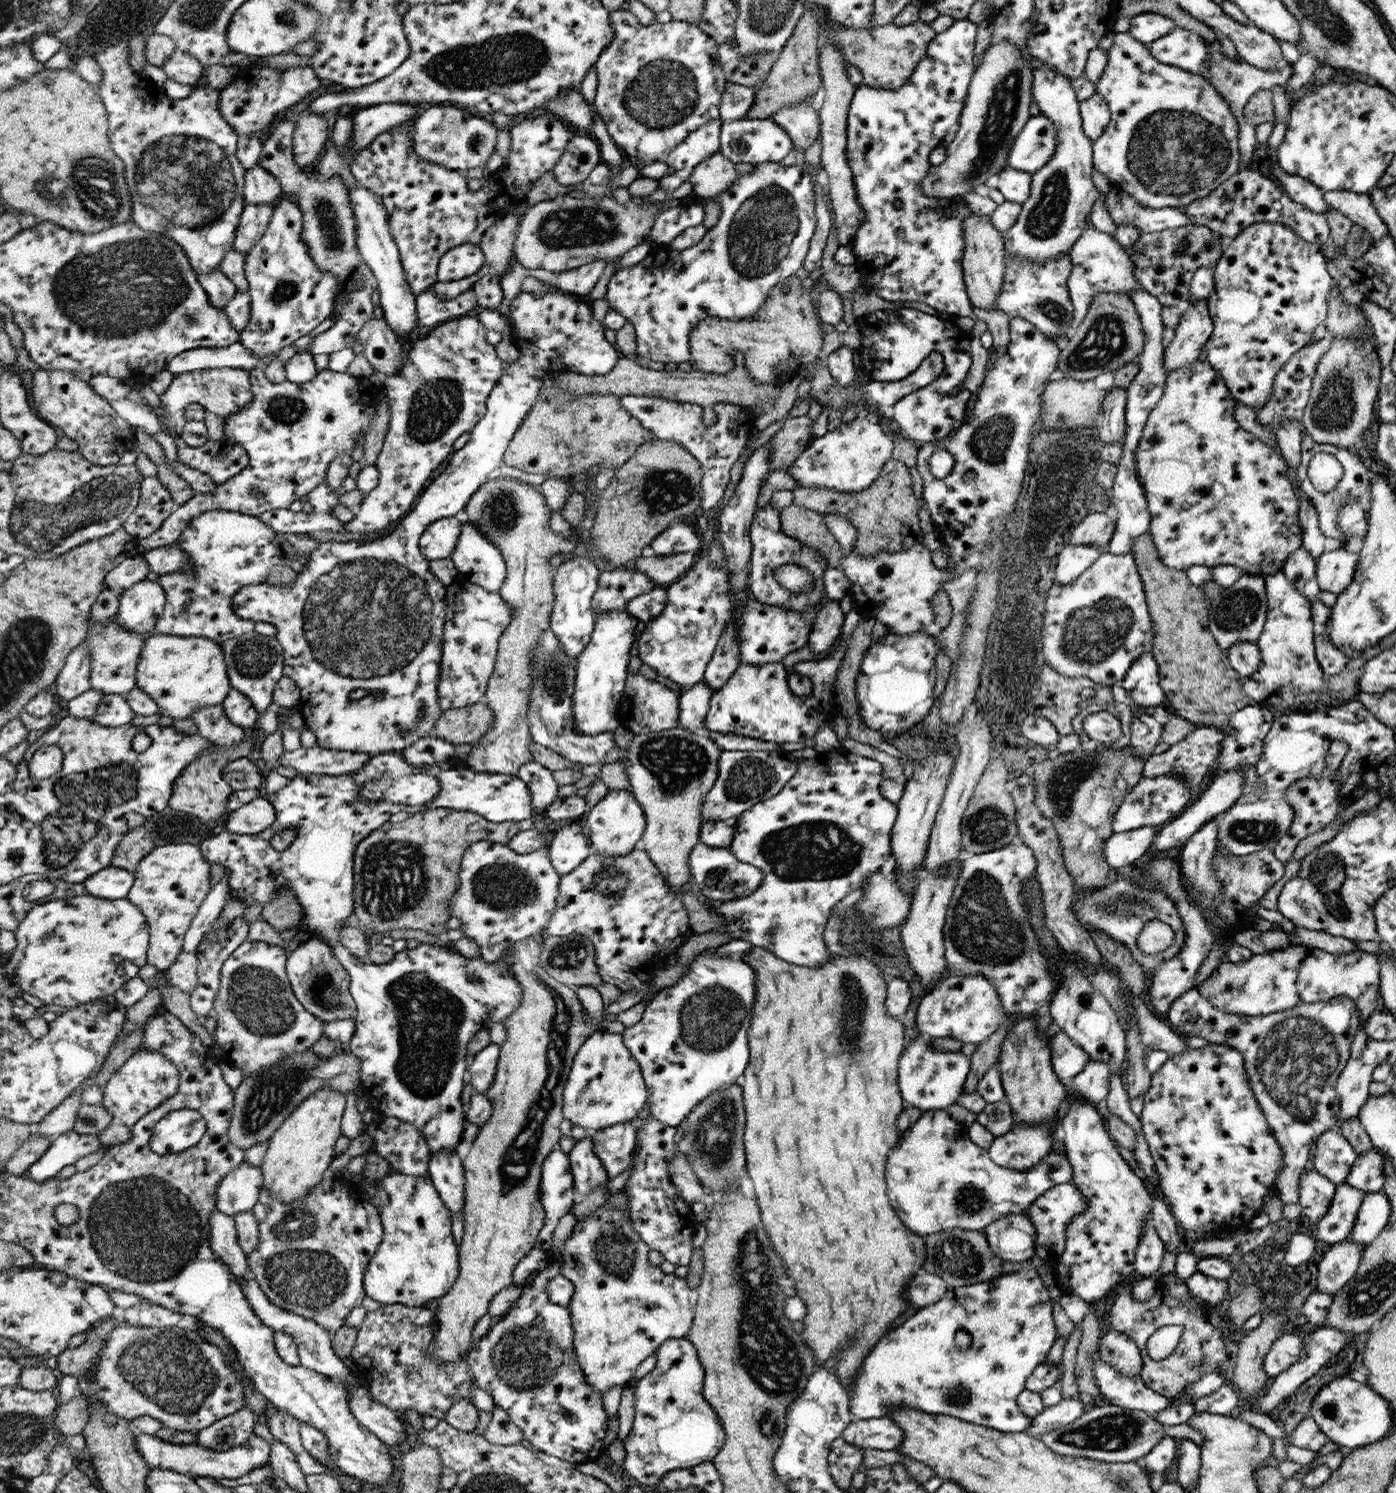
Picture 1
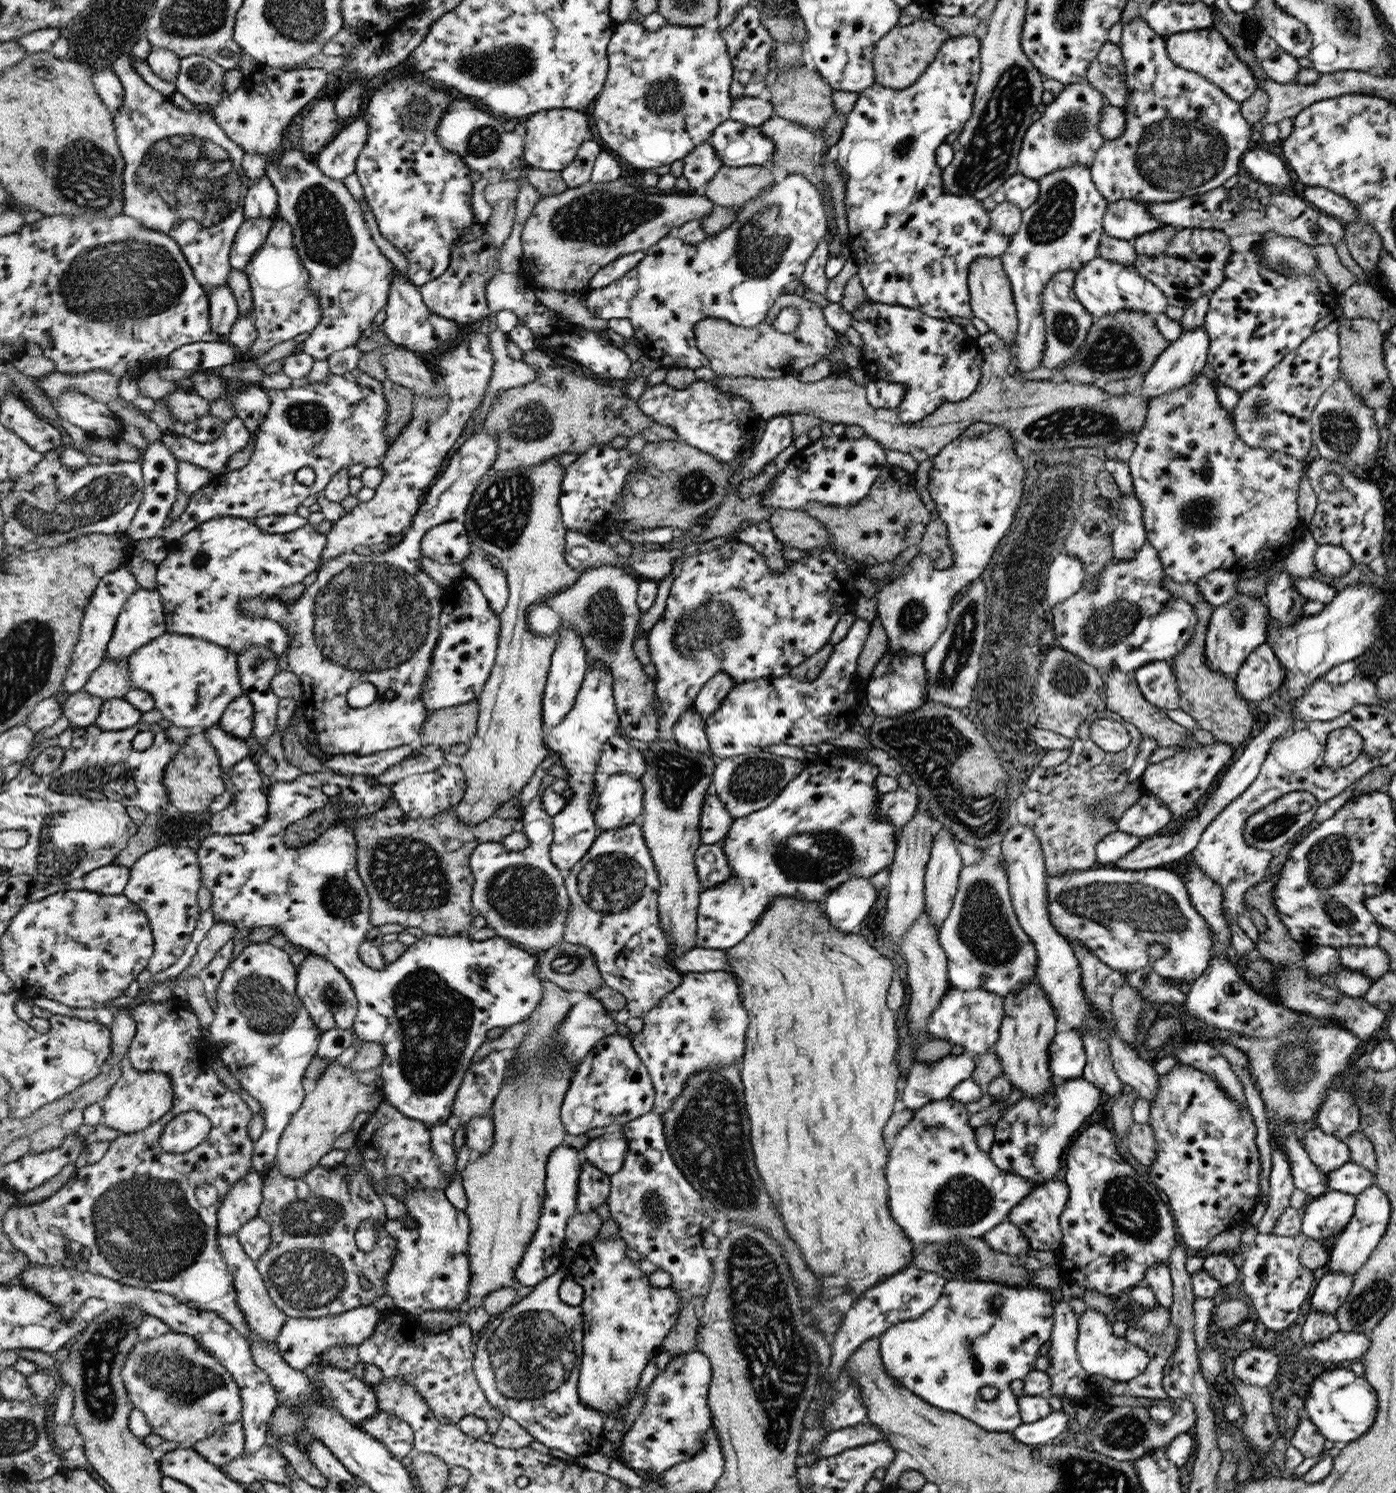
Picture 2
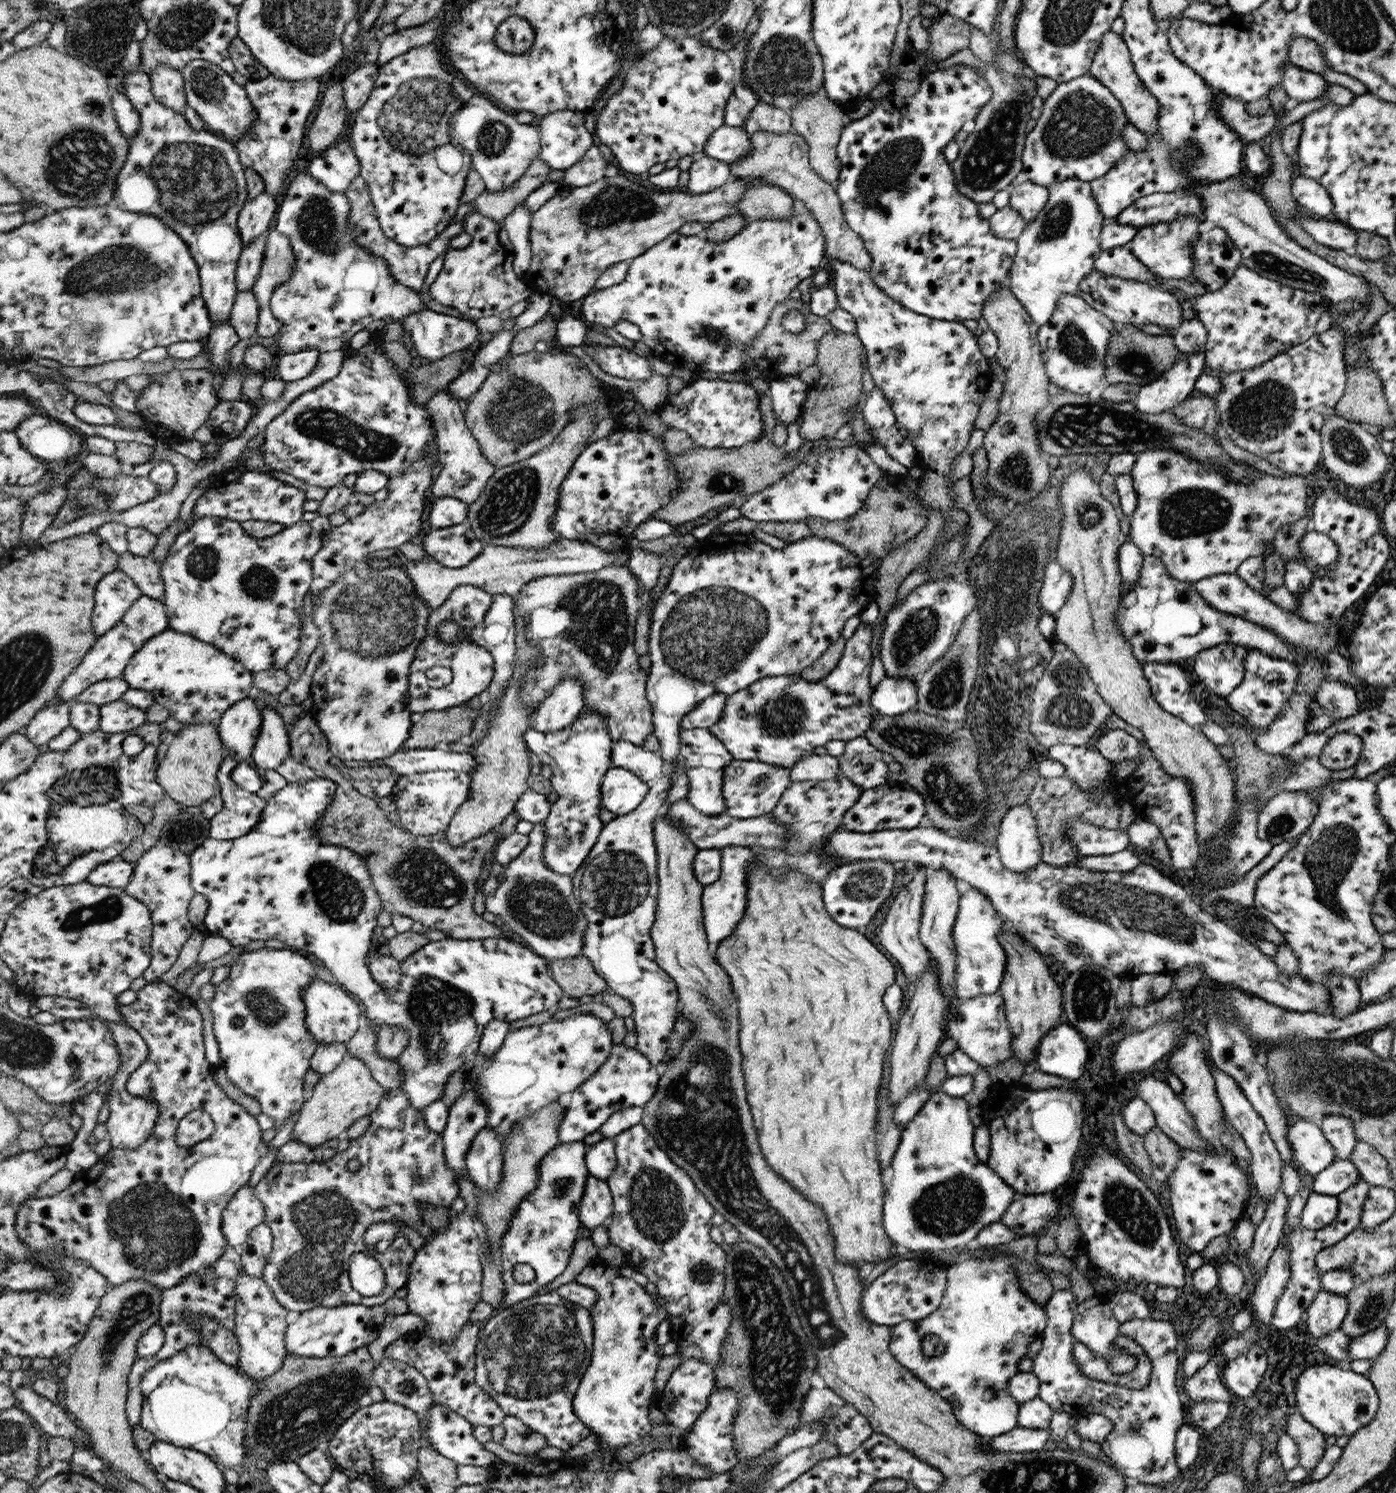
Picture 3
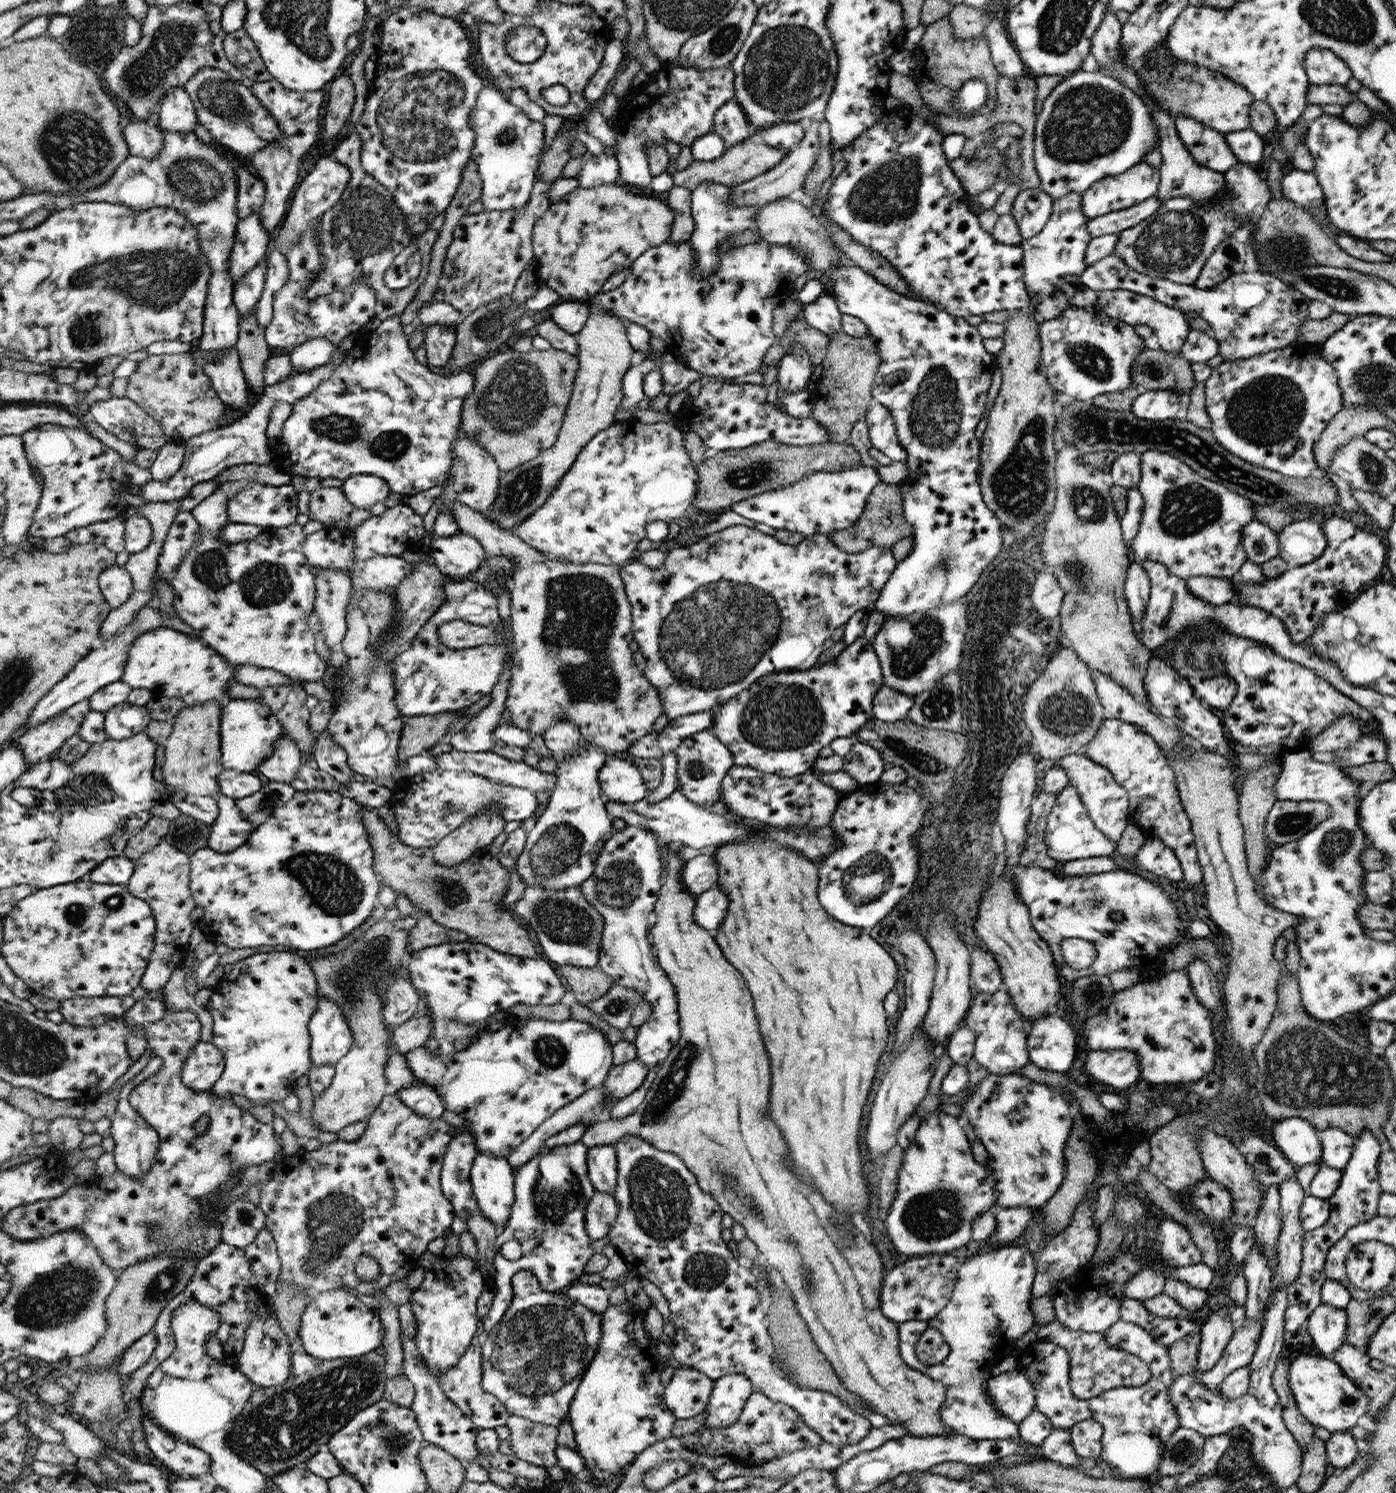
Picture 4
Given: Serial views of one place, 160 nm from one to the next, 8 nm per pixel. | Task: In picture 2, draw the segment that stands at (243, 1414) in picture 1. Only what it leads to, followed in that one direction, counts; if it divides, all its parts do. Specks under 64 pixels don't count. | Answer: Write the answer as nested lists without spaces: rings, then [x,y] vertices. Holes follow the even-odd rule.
[[[241,1420],[214,1430],[214,1434],[197,1442],[194,1449],[199,1450],[211,1463],[225,1470],[225,1466],[243,1454],[244,1429]]]

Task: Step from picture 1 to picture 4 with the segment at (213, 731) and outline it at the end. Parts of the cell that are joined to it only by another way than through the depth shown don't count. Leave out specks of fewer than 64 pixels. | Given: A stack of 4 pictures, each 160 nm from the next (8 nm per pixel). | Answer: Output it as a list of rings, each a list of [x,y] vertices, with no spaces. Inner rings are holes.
[[[220,794],[216,800],[219,815],[211,825],[207,846],[216,852],[232,852],[246,842],[253,828],[241,815],[233,798]]]

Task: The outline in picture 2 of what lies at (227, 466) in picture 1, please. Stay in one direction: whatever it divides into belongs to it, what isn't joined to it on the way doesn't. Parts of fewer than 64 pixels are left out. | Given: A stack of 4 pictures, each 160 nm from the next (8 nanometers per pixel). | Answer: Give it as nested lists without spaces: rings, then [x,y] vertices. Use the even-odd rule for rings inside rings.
[[[232,418],[223,433],[210,443],[199,443],[184,434],[166,434],[164,442],[179,460],[191,462],[213,472],[214,478],[227,472],[226,463],[236,451],[242,450],[251,439],[250,431],[240,418]]]

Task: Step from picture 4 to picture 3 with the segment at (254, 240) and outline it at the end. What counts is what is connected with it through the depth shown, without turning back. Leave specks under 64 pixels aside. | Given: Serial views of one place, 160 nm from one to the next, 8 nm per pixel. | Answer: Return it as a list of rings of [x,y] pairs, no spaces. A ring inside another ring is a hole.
[[[262,193],[256,199],[246,202],[240,212],[240,231],[244,245],[248,246],[255,238],[268,232],[276,218],[279,202],[270,193]]]

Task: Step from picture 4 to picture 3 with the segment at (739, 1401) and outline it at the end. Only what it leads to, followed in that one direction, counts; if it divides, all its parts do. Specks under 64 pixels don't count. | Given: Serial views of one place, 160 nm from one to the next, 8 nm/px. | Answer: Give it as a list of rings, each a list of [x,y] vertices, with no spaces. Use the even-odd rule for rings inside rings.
[[[719,1388],[710,1396],[709,1406],[690,1427],[685,1438],[686,1451],[694,1460],[711,1470],[711,1477],[729,1473],[737,1465],[737,1453],[733,1447],[735,1418],[739,1413],[739,1398],[734,1389]]]

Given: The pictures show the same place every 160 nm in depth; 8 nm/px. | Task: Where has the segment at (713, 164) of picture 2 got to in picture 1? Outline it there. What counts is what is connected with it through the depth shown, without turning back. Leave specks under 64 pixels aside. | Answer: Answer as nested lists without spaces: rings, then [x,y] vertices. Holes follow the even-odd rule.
[[[718,118],[688,135],[672,153],[668,154],[666,164],[675,170],[674,174],[664,176],[661,181],[662,190],[671,194],[684,182],[688,182],[691,174],[695,172],[694,168],[720,152],[721,130],[722,120]]]

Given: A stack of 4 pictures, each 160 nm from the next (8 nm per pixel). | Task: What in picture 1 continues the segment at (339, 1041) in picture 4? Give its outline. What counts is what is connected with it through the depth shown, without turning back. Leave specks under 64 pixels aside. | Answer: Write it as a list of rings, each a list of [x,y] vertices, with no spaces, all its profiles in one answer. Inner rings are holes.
[[[307,937],[297,949],[290,952],[287,966],[293,993],[306,1009],[322,1021],[348,1020],[356,1016],[357,1003],[350,992],[349,973],[333,953],[329,942],[319,937]]]

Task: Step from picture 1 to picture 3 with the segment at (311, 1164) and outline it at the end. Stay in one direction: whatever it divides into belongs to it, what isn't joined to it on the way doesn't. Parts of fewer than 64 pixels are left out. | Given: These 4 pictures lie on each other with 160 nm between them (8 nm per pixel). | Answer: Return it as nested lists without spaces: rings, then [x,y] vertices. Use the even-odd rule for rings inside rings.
[[[347,1052],[341,1064],[333,1072],[321,1075],[316,1087],[307,1095],[290,1140],[302,1142],[310,1148],[318,1148],[326,1140],[338,1138],[338,1134],[352,1126],[358,1118],[370,1116],[370,1112],[377,1110],[380,1098],[383,1097],[384,1088],[372,1078],[370,1067],[361,1058]]]

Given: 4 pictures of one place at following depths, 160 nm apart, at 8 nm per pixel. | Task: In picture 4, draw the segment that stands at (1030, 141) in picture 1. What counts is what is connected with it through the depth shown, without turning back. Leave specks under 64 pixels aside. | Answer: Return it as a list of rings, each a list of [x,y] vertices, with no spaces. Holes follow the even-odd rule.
[[[1078,70],[1064,78],[1042,102],[1034,128],[1034,164],[1040,178],[1040,188],[1053,200],[1070,193],[1084,193],[1107,177],[1133,169],[1144,161],[1146,154],[1158,147],[1160,134],[1152,124],[1151,110],[1143,98],[1104,72]]]

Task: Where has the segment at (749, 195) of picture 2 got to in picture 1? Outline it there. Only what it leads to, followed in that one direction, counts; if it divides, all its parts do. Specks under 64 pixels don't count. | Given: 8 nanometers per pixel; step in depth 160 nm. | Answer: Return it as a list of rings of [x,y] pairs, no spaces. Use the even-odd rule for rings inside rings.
[[[721,152],[712,155],[710,159],[694,168],[694,173],[688,180],[693,192],[702,201],[711,201],[721,196],[738,181],[741,174],[736,172],[735,163],[725,158]]]

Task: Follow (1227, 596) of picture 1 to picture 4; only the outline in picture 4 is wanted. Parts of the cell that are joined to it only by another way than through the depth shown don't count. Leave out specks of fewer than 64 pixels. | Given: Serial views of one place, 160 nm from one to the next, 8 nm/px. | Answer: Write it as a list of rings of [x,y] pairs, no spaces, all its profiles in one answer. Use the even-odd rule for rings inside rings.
[[[1226,672],[1193,683],[1194,694],[1208,707],[1226,710],[1237,693],[1236,682]]]

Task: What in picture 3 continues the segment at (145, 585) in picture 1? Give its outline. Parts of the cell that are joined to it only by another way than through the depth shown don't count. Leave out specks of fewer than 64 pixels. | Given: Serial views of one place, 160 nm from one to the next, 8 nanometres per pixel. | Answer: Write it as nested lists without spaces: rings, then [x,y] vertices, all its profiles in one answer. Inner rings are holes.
[[[143,594],[130,608],[130,611],[126,614],[124,620],[118,624],[118,627],[110,630],[108,634],[104,634],[97,641],[94,649],[85,656],[86,658],[82,665],[61,686],[58,700],[61,702],[74,701],[98,682],[124,677],[126,669],[130,667],[138,651],[144,649],[152,638],[158,637],[171,629],[172,623],[170,622],[169,612],[165,602]]]

